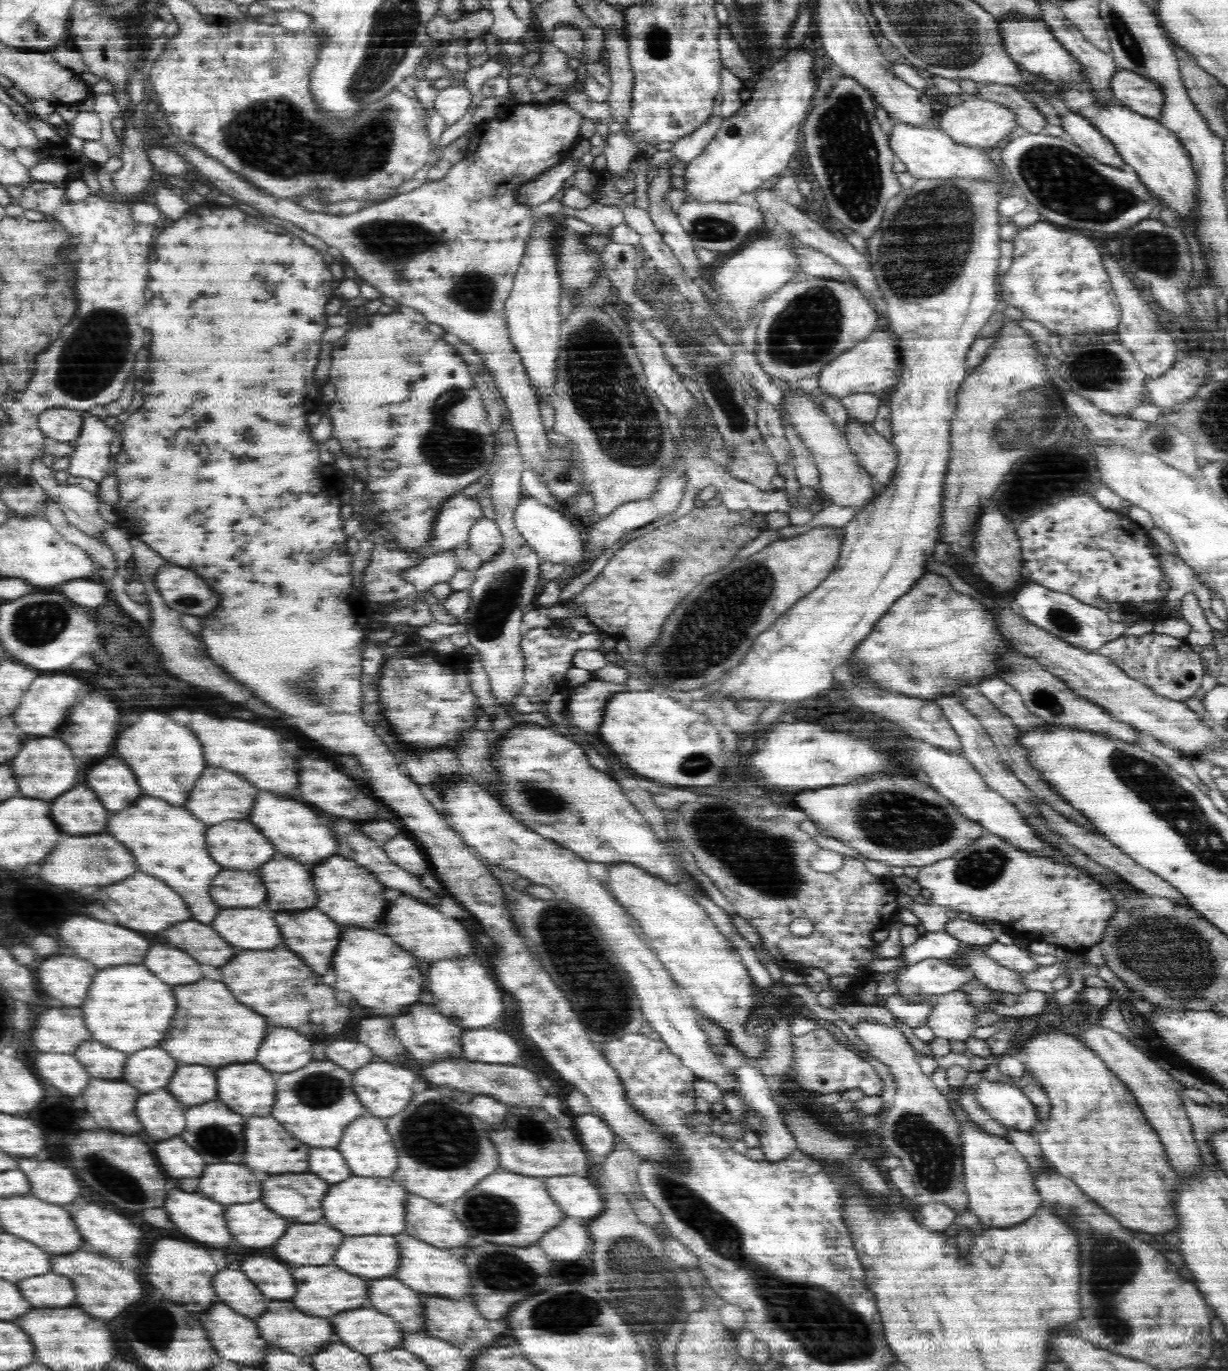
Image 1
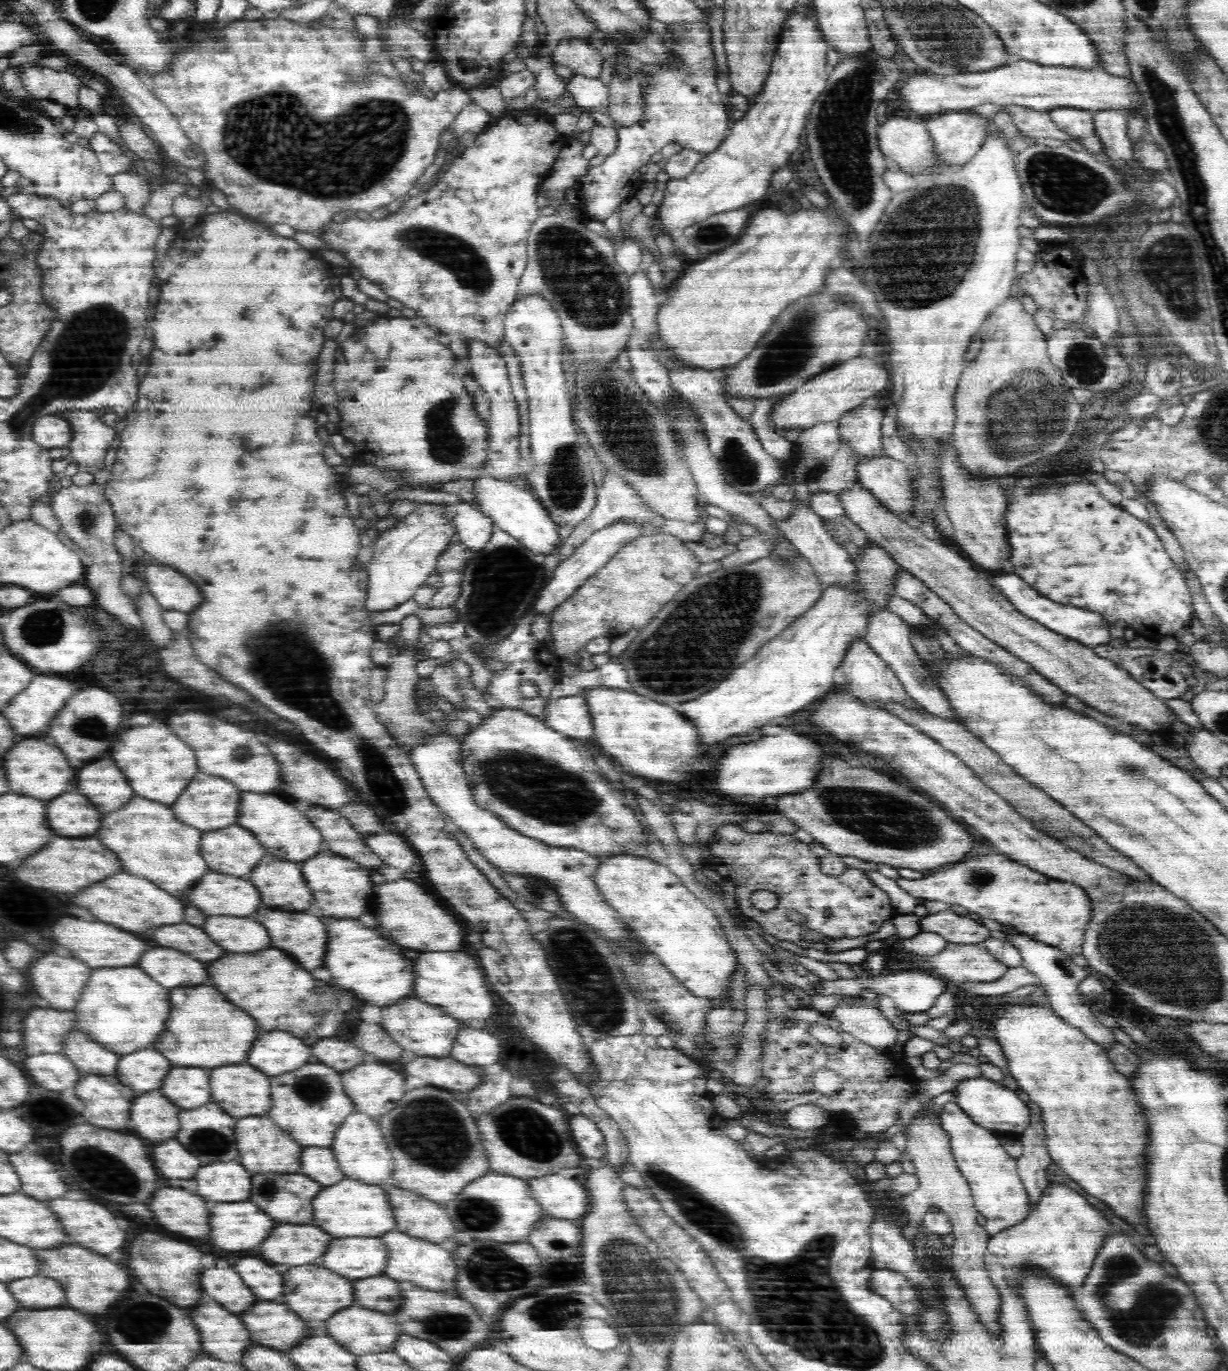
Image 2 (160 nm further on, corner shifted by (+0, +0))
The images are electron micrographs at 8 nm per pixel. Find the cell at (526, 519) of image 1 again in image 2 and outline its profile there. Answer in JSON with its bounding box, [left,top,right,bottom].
[473,473,558,555]

